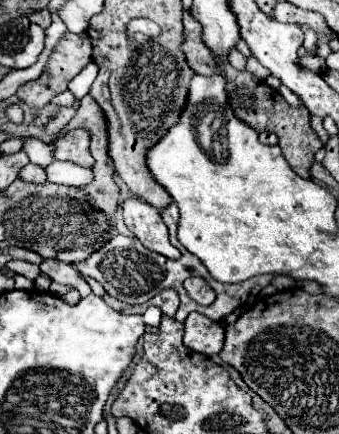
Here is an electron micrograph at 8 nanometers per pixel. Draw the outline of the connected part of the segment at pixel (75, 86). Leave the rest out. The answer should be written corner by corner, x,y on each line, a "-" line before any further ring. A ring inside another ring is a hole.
90,62
90,64
70,82
68,90
74,94
74,100
76,100
76,102
80,102
80,100
88,94
90,86
92,86
92,82
94,82
94,78
96,78
96,74
98,74
98,66
96,66
94,62

